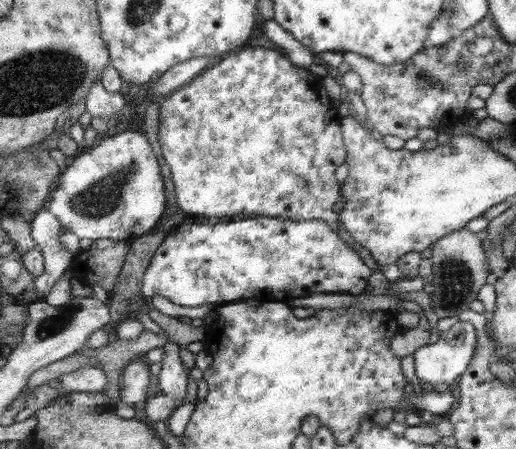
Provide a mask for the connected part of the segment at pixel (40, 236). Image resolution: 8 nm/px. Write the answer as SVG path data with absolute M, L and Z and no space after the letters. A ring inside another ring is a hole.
M46 208L31 219L30 226L35 248L39 249L44 260L43 273L34 277L34 282L31 284L41 298L42 295L49 294L51 286L65 272L65 268L70 264L70 260L73 260L74 254L65 250L65 247L59 243L61 225Z

